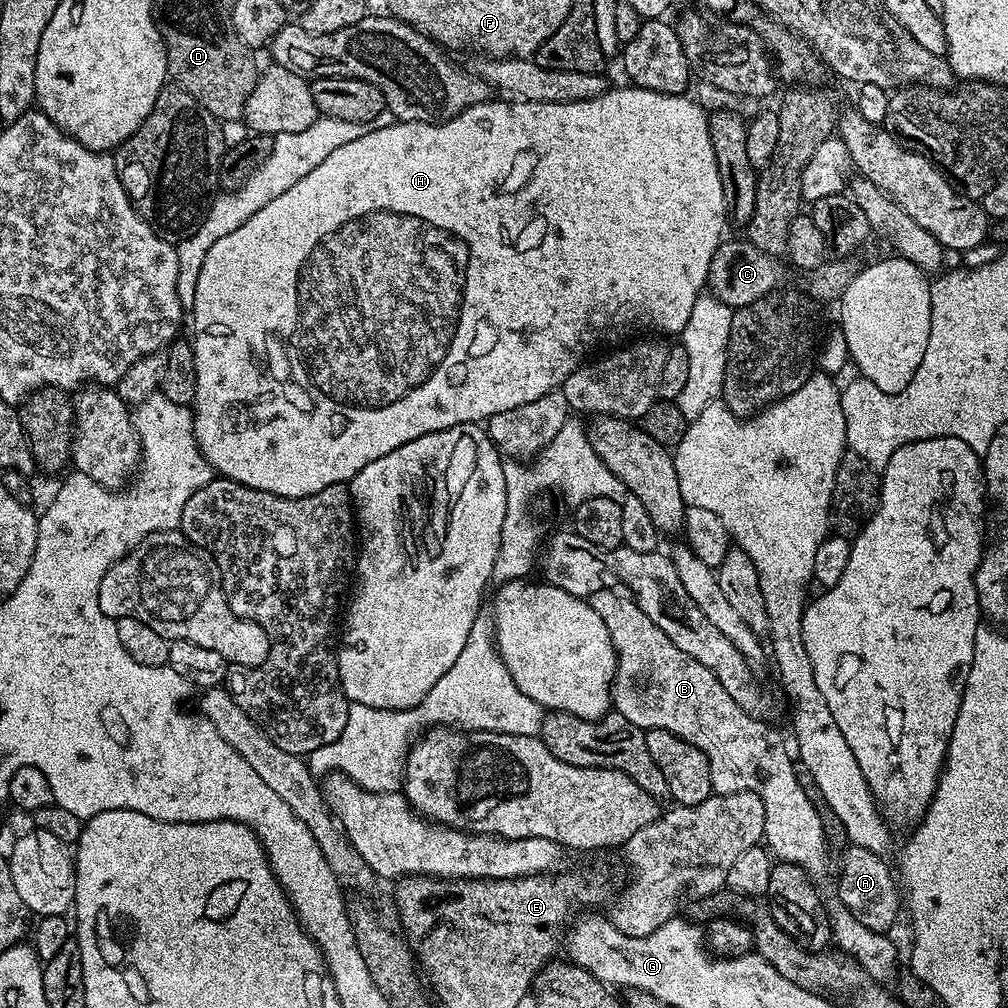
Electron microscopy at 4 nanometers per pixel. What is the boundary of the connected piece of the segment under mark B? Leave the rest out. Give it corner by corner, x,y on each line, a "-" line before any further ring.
611,587
599,588
593,596
587,597
588,605
606,622
606,630
610,634
610,642
616,651
616,677
612,683
612,708
621,712
634,726
642,729
657,728
658,730
670,730
670,734
680,736
686,742
698,746
702,754
710,762
710,782
715,795
725,796
735,792
753,792
762,798
764,807
764,838
769,853
777,861
785,864
796,864
803,868
809,877
816,875
828,864
830,849
824,834
824,827
820,821
820,808
814,803
813,797
806,795
798,782
796,773
797,765
794,756
788,753
784,740
776,728
763,724
763,719
746,714
726,689
722,682
702,662
694,662
690,654
682,654
646,614
636,604
631,596
623,591
611,592

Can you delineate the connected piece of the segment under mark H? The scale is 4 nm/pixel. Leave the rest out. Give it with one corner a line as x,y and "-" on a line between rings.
612,86
601,96
582,102
535,104
529,100
509,102
504,98
491,98
483,104
465,108
452,120
443,124
423,124
418,121
394,122
370,134
362,134
362,138
354,138
354,142
346,142
346,146
338,146
338,150
334,150
334,154
329,154
316,169
310,170
310,174
306,174
302,182
290,186
286,194
278,194
274,202
262,206
258,214
246,218
246,222
242,222
238,230
226,234
226,238
218,238
218,242
210,246
210,254
206,254
206,262
202,262
202,274
198,274
198,286
194,290
194,306
190,309
190,320
192,316
190,343
194,350
194,370
196,371
196,399
192,425
200,452
207,458
209,466
223,479
233,480
242,486
250,486
254,490
266,490
270,494
278,494
286,498
302,498
310,494
318,494
318,490
326,490
326,486
348,484
358,474
358,470
362,470
362,466
370,466
370,462
382,458
382,454
390,454
390,450
398,450
398,446
406,446
406,442
414,442
414,438
422,438
431,432
441,432
450,426
486,422
492,415
514,410
515,407
524,406
534,402
535,399
542,398
543,395
549,395
552,391
559,389
581,363
580,347
591,338
592,332
612,328
616,320
621,320
624,324
641,320
642,323
649,324
660,332
680,334
690,319
695,300
705,291
712,259
726,236
722,178
718,178
718,162
714,162
714,146
710,142
709,113
704,112
702,105
695,104
688,94
655,92
649,88
635,86
627,87

